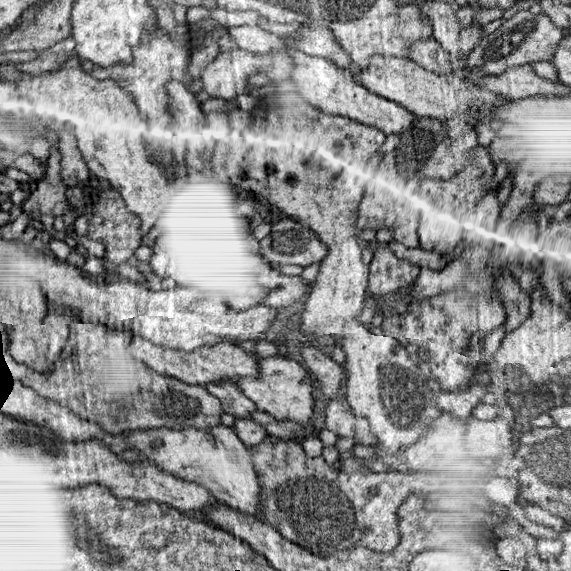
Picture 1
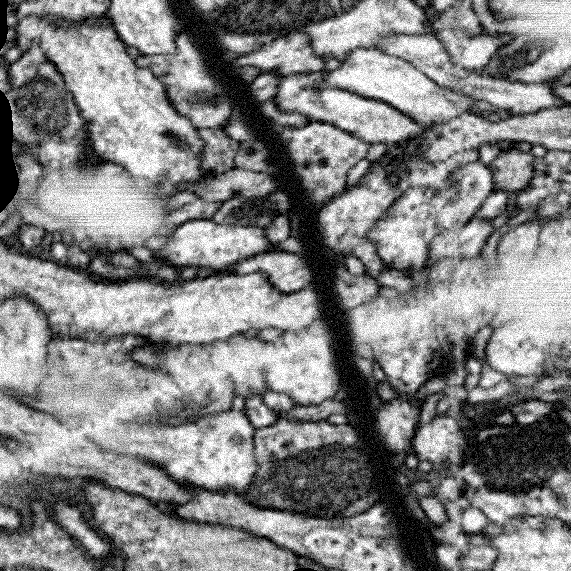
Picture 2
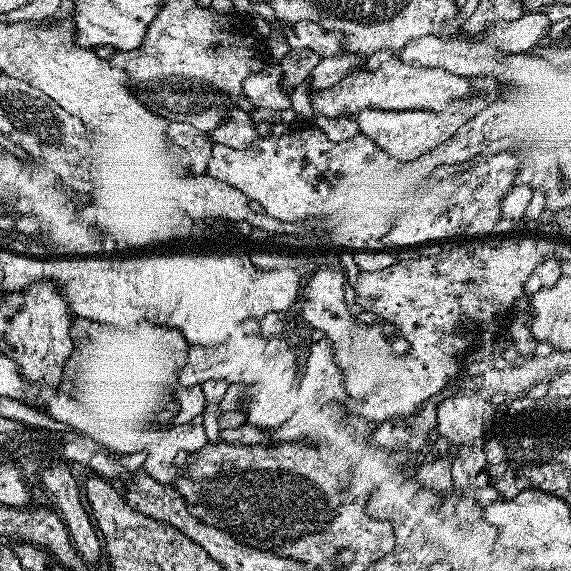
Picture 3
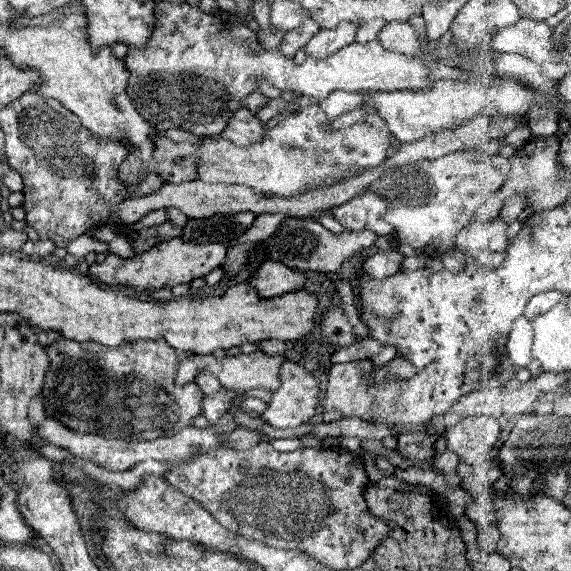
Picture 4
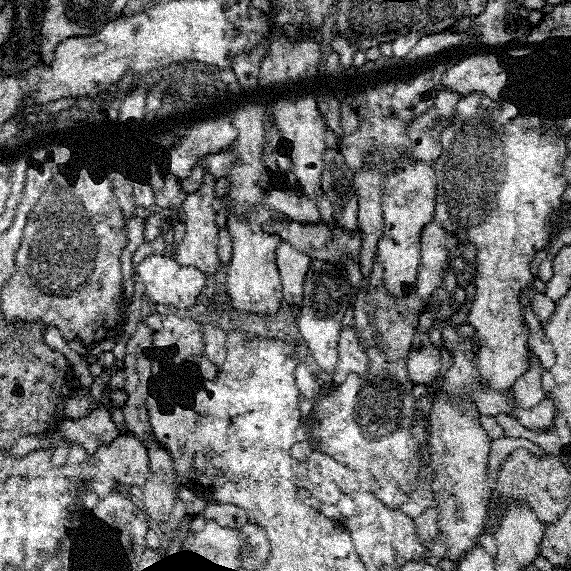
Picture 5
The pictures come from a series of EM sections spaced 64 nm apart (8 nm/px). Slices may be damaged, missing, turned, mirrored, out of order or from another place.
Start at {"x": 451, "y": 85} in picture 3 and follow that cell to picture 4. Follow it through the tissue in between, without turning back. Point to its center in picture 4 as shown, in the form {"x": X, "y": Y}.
{"x": 194, "y": 75}

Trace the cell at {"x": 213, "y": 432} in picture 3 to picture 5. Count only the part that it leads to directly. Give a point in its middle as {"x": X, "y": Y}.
{"x": 167, "y": 189}

